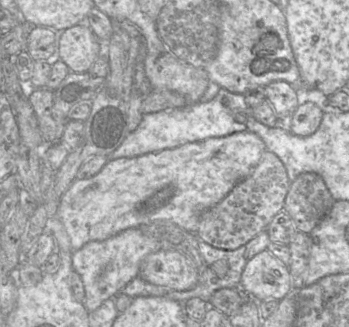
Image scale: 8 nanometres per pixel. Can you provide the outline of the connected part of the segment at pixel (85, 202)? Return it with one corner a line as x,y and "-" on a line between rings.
245,130
138,157
108,160
96,175
74,180
60,197
57,216
70,237
74,251
90,241
104,241
128,228
138,228
155,221
170,221
190,233
196,233
202,213
218,204
238,182
248,177
265,151
263,140

